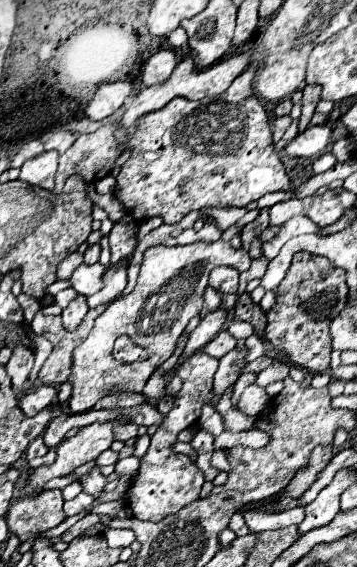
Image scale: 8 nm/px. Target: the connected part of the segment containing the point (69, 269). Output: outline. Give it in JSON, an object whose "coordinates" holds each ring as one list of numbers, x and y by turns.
{"coordinates":[[72,253,68,259,62,261,62,265,58,265,58,277,62,273,62,277,70,277,74,273,74,269,84,261,82,253]]}

